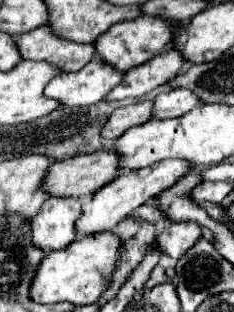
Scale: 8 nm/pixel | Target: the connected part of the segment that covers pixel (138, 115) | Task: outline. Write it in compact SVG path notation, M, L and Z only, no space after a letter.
M137 102L125 108L117 108L107 124L101 128L101 138L105 140L117 140L125 130L133 128L133 126L141 126L149 120L149 112L151 112L151 102Z

